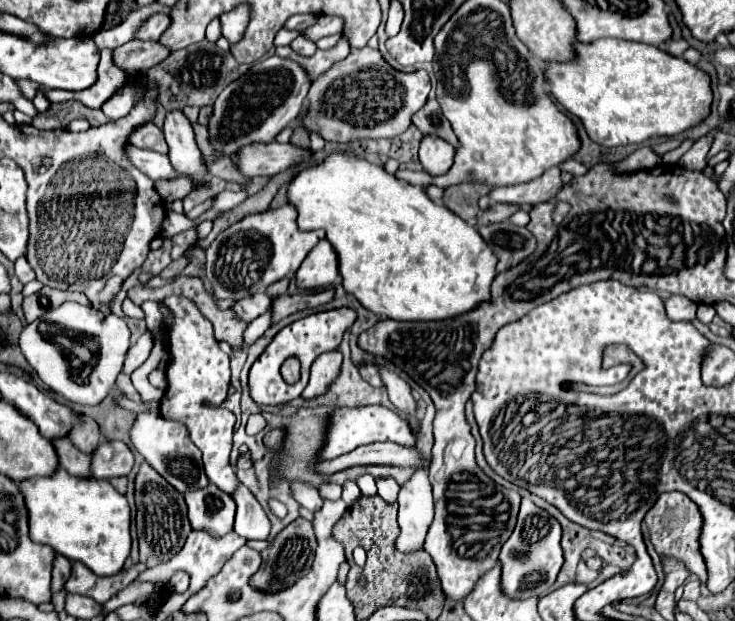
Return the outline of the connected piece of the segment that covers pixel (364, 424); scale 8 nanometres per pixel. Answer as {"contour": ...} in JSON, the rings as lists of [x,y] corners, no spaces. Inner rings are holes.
{"contour":[[[381,405],[343,407],[343,409],[337,409],[331,417],[331,427],[327,433],[327,445],[321,451],[321,457],[323,459],[335,459],[341,453],[349,453],[349,451],[357,449],[359,445],[375,443],[375,441],[395,441],[401,445],[413,445],[415,437],[411,433],[407,421],[387,407],[381,407]]]}

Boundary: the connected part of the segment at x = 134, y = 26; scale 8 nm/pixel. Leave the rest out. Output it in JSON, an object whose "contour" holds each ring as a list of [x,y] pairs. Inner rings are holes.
{"contour":[[[153,3],[153,5],[147,5],[147,7],[135,9],[135,13],[131,13],[131,15],[125,19],[123,25],[111,29],[111,33],[99,31],[99,33],[95,33],[93,39],[95,39],[95,43],[99,43],[99,49],[105,49],[107,45],[119,47],[119,45],[135,39],[135,33],[139,31],[139,27],[141,27],[151,15],[155,15],[155,13],[165,13],[165,15],[169,15],[169,13],[171,13],[171,7]]]}

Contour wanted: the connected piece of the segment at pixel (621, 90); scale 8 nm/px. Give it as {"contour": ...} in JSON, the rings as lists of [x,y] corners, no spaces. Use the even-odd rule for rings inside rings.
{"contour":[[[597,39],[593,43],[573,43],[575,59],[565,63],[547,63],[545,81],[551,85],[551,95],[557,99],[571,115],[575,115],[591,141],[617,147],[629,143],[643,143],[653,135],[671,137],[687,131],[691,125],[703,121],[709,115],[711,105],[711,87],[709,75],[701,69],[689,65],[681,57],[673,57],[667,51],[661,51],[653,45],[631,43],[623,39]]]}

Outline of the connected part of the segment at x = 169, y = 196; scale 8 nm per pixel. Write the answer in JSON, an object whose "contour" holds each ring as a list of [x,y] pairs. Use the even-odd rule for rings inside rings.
{"contour":[[[185,177],[175,179],[175,181],[155,181],[155,185],[157,185],[159,195],[161,195],[163,201],[167,201],[167,203],[171,203],[171,201],[175,201],[175,199],[187,197],[187,195],[197,187],[195,181],[189,181],[189,179],[185,181]]]}

